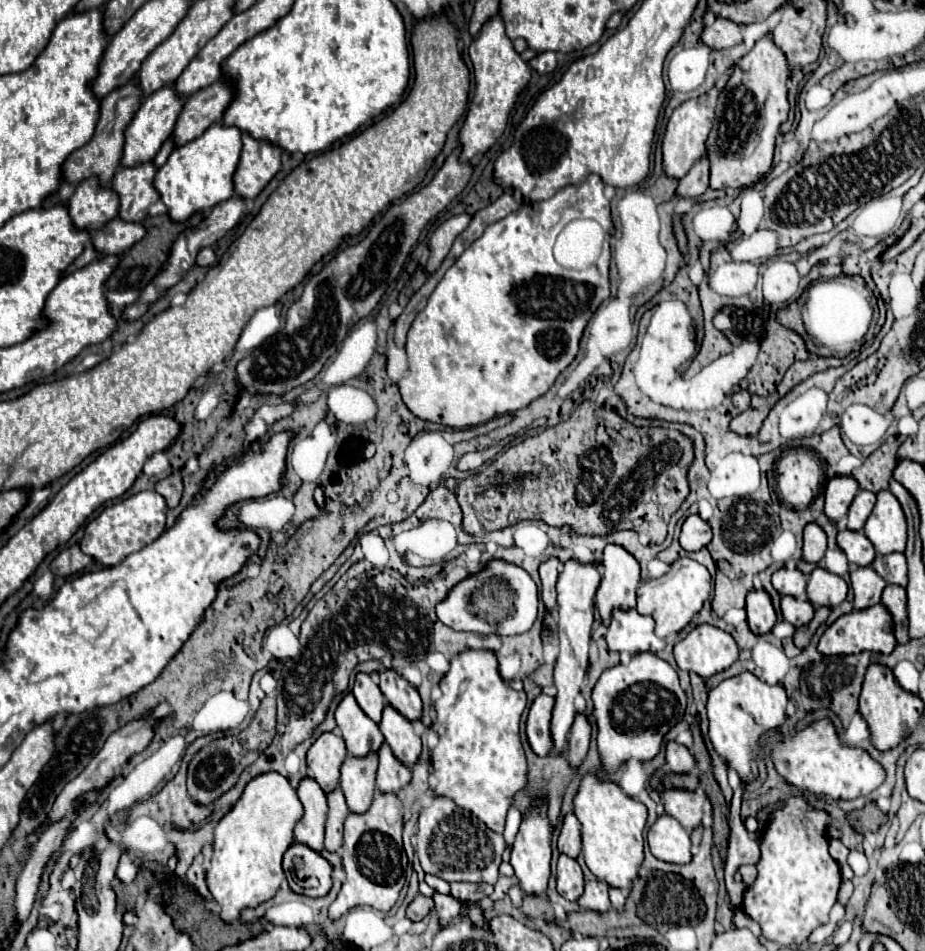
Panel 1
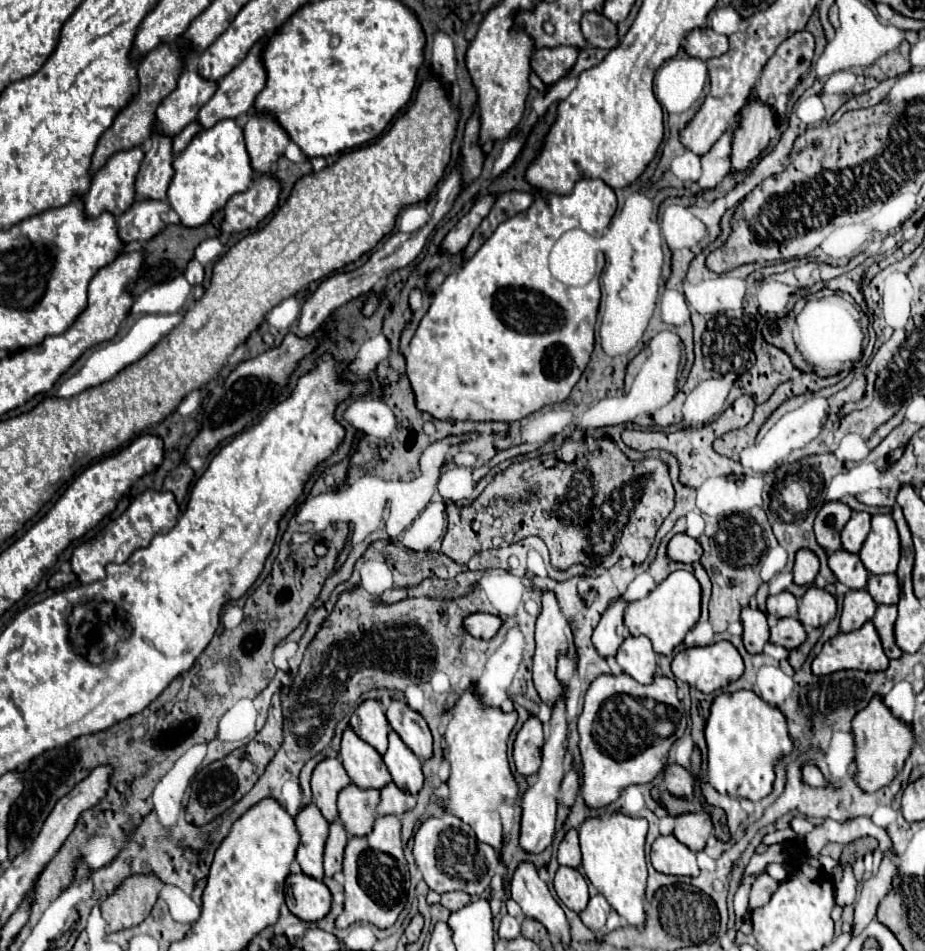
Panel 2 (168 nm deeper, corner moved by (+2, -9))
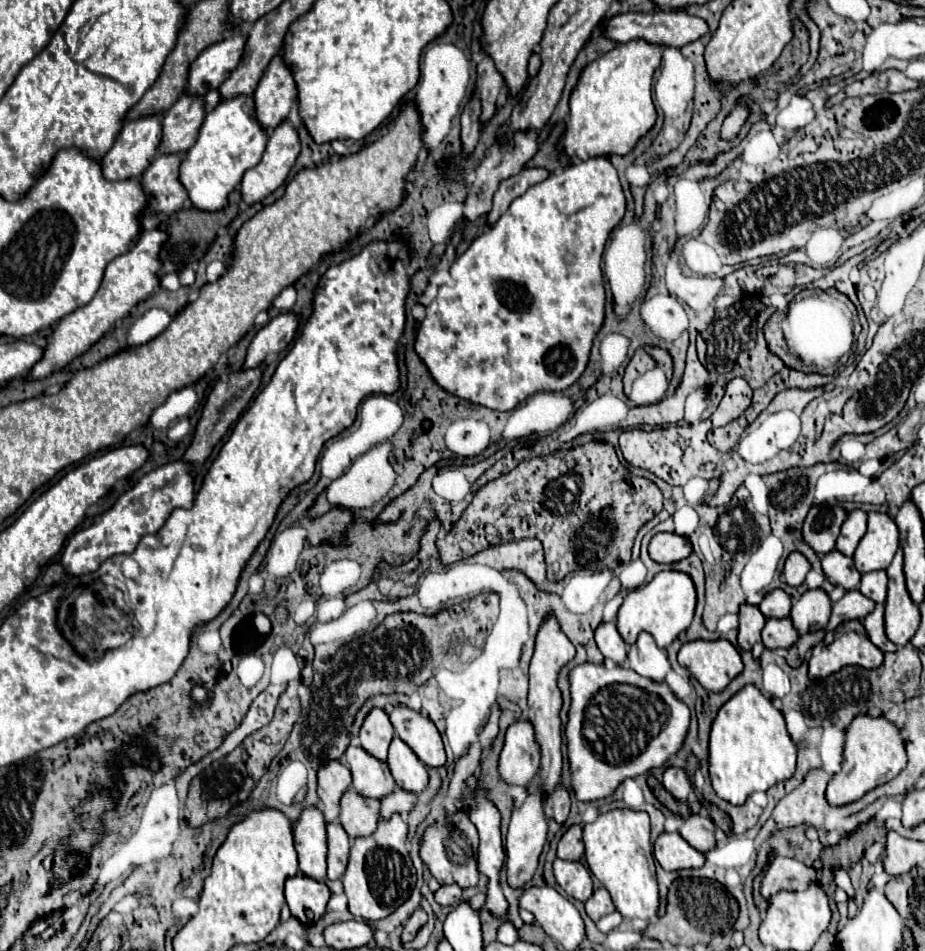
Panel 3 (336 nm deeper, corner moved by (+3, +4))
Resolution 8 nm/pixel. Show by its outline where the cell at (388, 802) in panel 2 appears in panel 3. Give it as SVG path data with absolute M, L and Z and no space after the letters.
M396 789L392 791L388 797L382 797L382 809L380 809L380 815L384 819L388 819L392 813L408 813L414 803L416 803L416 795L414 793L408 793L404 789Z

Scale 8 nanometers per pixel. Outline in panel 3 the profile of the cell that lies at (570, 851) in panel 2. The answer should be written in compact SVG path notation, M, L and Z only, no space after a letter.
M572 825L568 831L562 835L558 843L558 857L560 859L570 859L578 861L584 855L584 841L582 841L582 827Z

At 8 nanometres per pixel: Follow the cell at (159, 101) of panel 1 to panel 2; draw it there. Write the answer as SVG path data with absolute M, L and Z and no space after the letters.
M185 70L177 88L157 108L157 130L165 130L165 134L181 132L187 124L197 120L197 112L215 90L217 82L203 78L195 70Z

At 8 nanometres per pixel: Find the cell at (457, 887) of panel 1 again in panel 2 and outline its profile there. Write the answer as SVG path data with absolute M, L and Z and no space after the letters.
M445 892L441 896L441 906L455 912L455 910L461 910L463 906L467 906L469 900L471 900L471 896L465 892Z

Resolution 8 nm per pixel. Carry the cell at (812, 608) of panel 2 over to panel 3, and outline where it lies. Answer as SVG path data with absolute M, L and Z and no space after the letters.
M808 589L794 601L790 617L798 633L806 633L826 627L830 619L830 609L832 603L824 589Z

